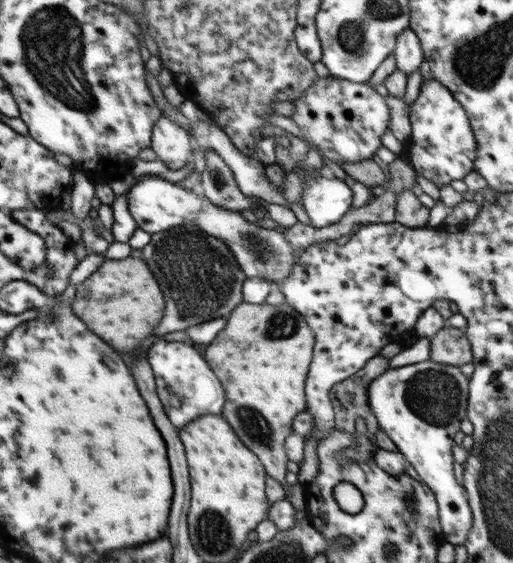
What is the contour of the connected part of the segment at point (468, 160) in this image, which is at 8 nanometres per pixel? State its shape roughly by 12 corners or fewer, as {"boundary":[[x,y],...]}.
{"boundary":[[423,80],[405,144],[439,188],[474,171],[476,141],[449,89]]}

